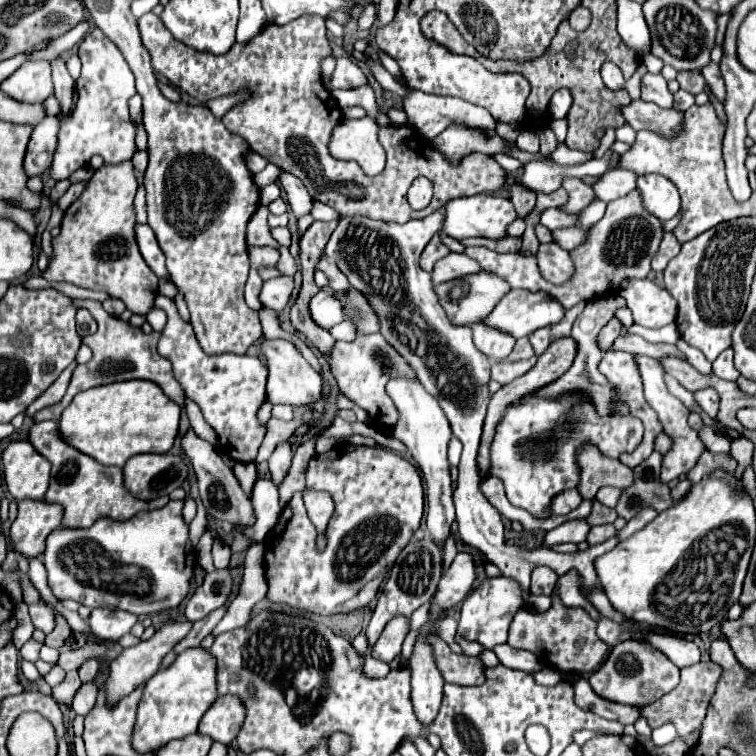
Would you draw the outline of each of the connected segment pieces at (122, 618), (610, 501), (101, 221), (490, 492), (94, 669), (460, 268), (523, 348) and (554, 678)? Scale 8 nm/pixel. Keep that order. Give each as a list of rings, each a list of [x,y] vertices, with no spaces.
[[[96,608],[96,610],[92,610],[88,622],[90,622],[90,630],[94,636],[98,636],[102,640],[118,642],[124,634],[130,632],[130,628],[138,622],[138,618],[134,614],[122,612],[122,610]]]
[[[606,486],[606,488],[598,490],[596,500],[598,500],[598,502],[602,502],[604,506],[616,508],[616,504],[618,504],[618,498],[620,498],[620,496],[622,496],[622,492],[620,492],[618,488],[610,488],[610,486]]]
[[[132,160],[118,166],[102,164],[86,184],[86,190],[66,210],[62,232],[52,240],[54,258],[42,276],[46,280],[64,280],[82,288],[102,290],[120,298],[132,314],[146,316],[158,296],[158,276],[144,262],[134,238],[136,188],[138,180]]]
[[[496,476],[486,478],[484,482],[480,482],[480,490],[482,490],[484,496],[488,498],[488,502],[490,502],[504,518],[522,522],[524,530],[536,530],[536,528],[540,528],[540,522],[536,522],[536,518],[532,518],[526,510],[520,510],[520,508],[516,508],[516,506],[512,506],[512,504],[508,502],[500,478],[496,478]]]
[[[89,659],[78,670],[79,677],[82,683],[90,682],[95,677],[99,670],[99,662],[96,659]]]
[[[448,254],[446,258],[438,260],[434,270],[432,270],[432,284],[442,284],[454,278],[462,278],[466,274],[476,274],[480,272],[478,262],[468,258],[466,254]]]
[[[518,338],[518,344],[514,346],[512,354],[508,356],[510,362],[516,362],[516,360],[524,360],[524,358],[530,358],[534,356],[534,350],[532,350],[532,344],[528,338]]]
[[[542,668],[538,674],[532,674],[532,676],[534,676],[534,680],[538,684],[544,684],[544,686],[556,686],[562,680],[560,674],[554,672],[554,670],[550,670],[550,668]]]

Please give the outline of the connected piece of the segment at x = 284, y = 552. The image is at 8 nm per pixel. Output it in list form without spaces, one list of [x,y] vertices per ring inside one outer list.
[[[338,444],[326,454],[316,454],[310,460],[306,472],[308,490],[324,490],[334,498],[336,510],[326,526],[326,546],[318,550],[316,546],[316,526],[310,522],[302,494],[296,492],[290,500],[288,508],[282,510],[274,530],[266,540],[266,580],[268,580],[268,598],[272,602],[284,602],[292,608],[306,610],[310,614],[332,616],[332,614],[348,614],[362,606],[366,606],[374,596],[360,596],[360,588],[374,580],[380,574],[386,574],[402,548],[410,542],[414,532],[420,526],[425,511],[425,495],[418,468],[402,458],[400,454],[382,448],[382,446],[352,446]]]

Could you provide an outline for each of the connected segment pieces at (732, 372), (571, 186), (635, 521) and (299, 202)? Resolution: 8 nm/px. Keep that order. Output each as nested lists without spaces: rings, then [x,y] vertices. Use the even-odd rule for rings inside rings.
[[[732,348],[724,350],[714,362],[712,362],[712,372],[724,380],[736,380],[740,376],[740,372],[734,368],[734,362],[732,362]]]
[[[566,176],[566,178],[562,178],[562,188],[568,192],[568,196],[570,196],[570,200],[568,200],[568,204],[562,208],[564,212],[578,212],[578,210],[582,210],[582,208],[586,208],[590,202],[594,202],[594,198],[596,198],[596,194],[594,194],[594,190],[588,186],[588,184],[584,184],[580,178],[572,178],[572,176]]]
[[[642,508],[642,510],[640,510],[632,520],[628,520],[628,524],[618,532],[620,540],[624,540],[624,538],[632,536],[634,532],[642,530],[642,528],[644,528],[648,522],[652,522],[656,516],[658,516],[658,512],[656,512],[654,508]]]
[[[282,170],[280,182],[282,182],[282,188],[288,194],[288,204],[290,204],[292,212],[294,212],[294,216],[296,218],[302,218],[302,216],[310,214],[312,204],[314,204],[314,198],[308,194],[306,186],[302,184],[302,180],[298,180],[296,176],[292,176],[292,174],[288,174],[288,172]]]

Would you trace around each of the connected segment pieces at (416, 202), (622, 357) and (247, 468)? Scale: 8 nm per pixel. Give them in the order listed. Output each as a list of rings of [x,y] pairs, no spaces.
[[[416,178],[414,184],[408,190],[408,202],[412,204],[414,210],[422,210],[430,204],[432,200],[432,186],[426,178]]]
[[[608,350],[608,352],[602,356],[598,370],[600,370],[612,384],[616,384],[616,388],[622,392],[624,402],[630,406],[630,414],[636,416],[636,418],[640,418],[642,424],[644,424],[644,440],[640,442],[640,446],[638,446],[632,454],[626,454],[626,458],[620,458],[620,462],[624,462],[626,466],[634,468],[634,466],[638,466],[640,462],[644,462],[644,460],[652,454],[652,450],[654,450],[654,438],[662,432],[662,424],[658,422],[658,416],[654,414],[654,410],[648,406],[648,402],[646,402],[646,398],[644,398],[644,392],[642,392],[642,378],[640,378],[640,374],[638,374],[638,366],[634,366],[634,356],[632,356],[632,354]]]
[[[236,464],[234,466],[234,474],[236,474],[236,478],[238,478],[238,482],[240,482],[240,486],[242,486],[242,490],[248,494],[248,498],[250,498],[250,488],[254,486],[254,482],[256,482],[256,466],[254,464]]]

